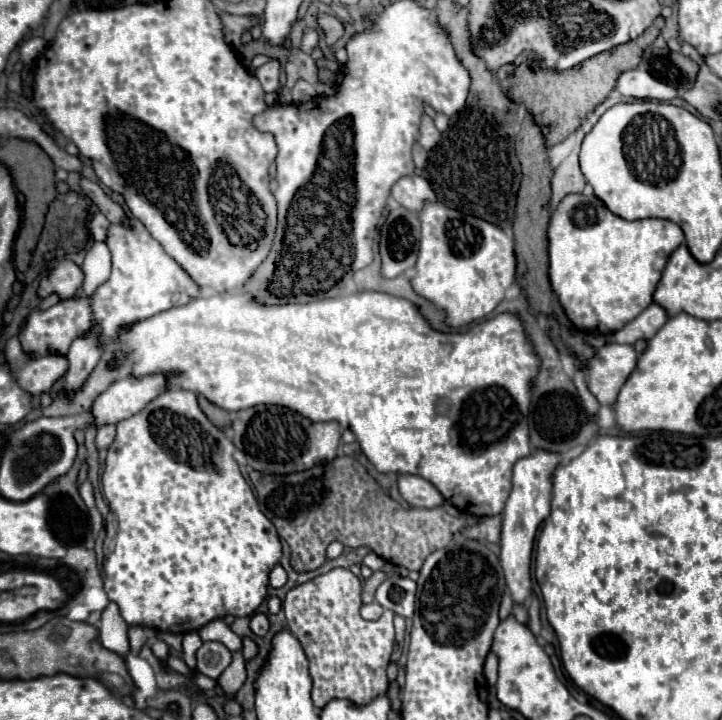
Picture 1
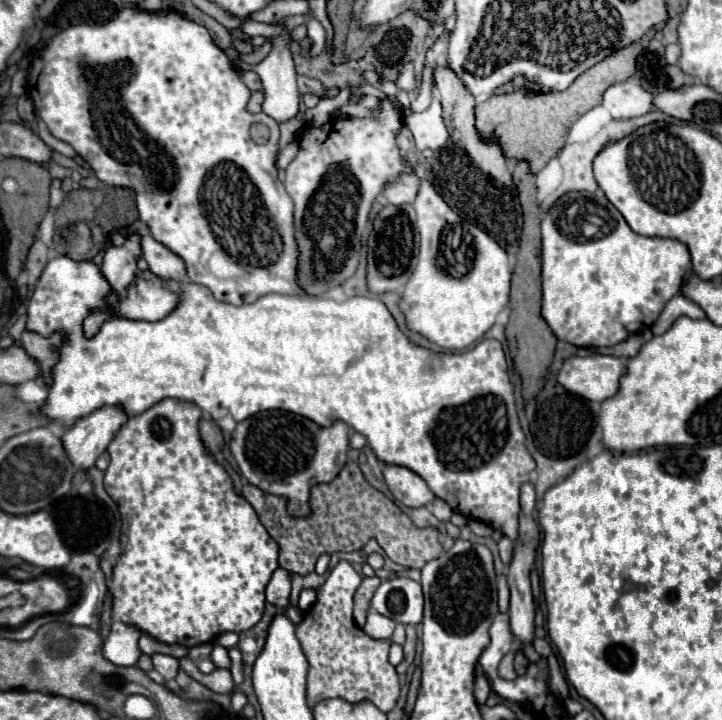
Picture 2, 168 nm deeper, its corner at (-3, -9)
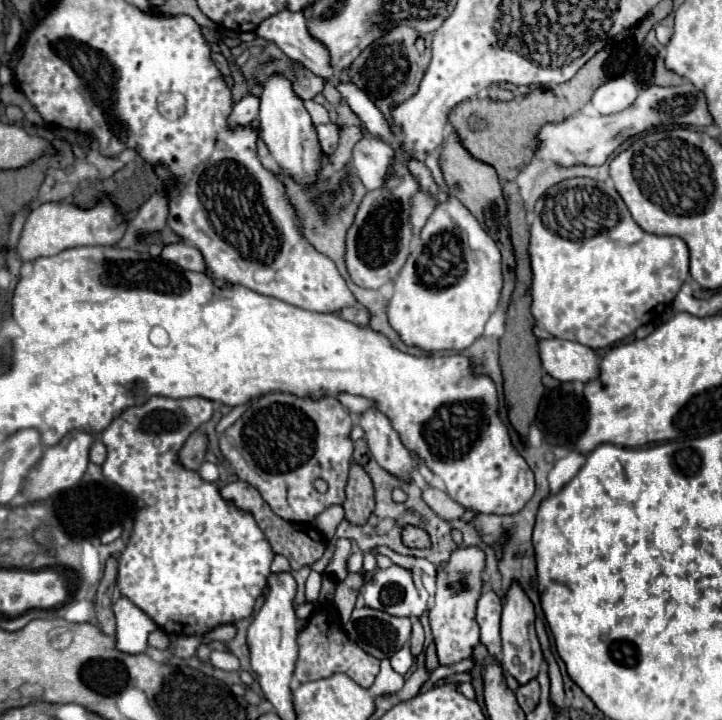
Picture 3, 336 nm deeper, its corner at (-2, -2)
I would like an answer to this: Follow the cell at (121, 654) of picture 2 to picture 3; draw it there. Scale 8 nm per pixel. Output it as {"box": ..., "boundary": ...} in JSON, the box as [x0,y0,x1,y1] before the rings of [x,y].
{"box":[114,595,156,653],"boundary":[[[120,595],[114,603],[114,615],[116,615],[116,645],[124,653],[144,653],[146,651],[146,639],[152,631],[156,631],[156,623],[140,609],[136,607],[128,597]]]}

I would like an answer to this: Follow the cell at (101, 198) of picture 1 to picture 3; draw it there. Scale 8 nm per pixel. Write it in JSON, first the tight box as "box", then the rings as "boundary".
{"box":[162,243,206,271],"boundary":[[[172,243],[162,249],[162,259],[168,259],[172,263],[180,263],[180,267],[188,271],[206,271],[206,263],[202,253],[188,245],[188,243]]]}

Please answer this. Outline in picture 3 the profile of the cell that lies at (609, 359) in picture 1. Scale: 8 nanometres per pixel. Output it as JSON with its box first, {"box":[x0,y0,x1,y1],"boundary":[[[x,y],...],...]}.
{"box":[538,339,598,383],"boundary":[[[540,339],[538,353],[544,371],[561,382],[588,383],[596,379],[598,357],[590,347],[566,339]]]}

